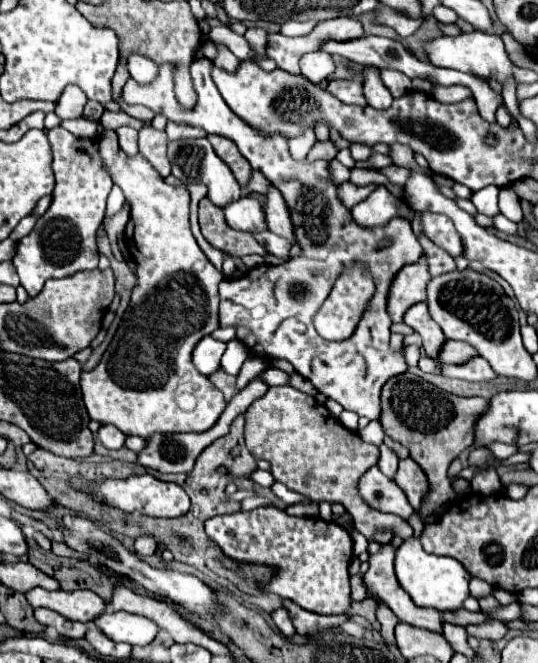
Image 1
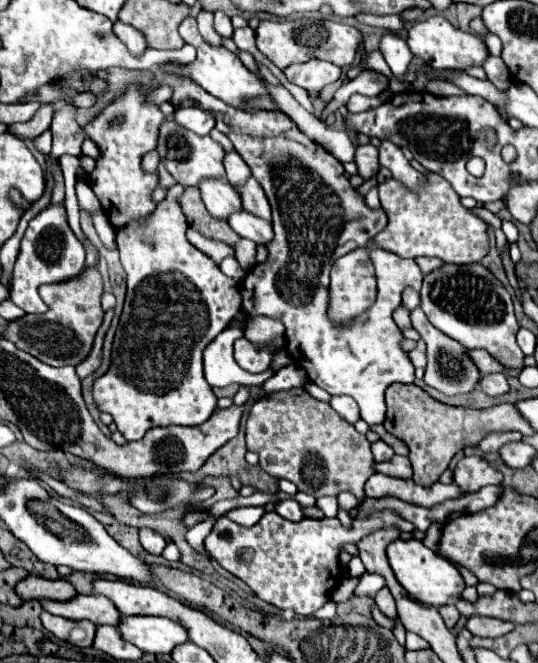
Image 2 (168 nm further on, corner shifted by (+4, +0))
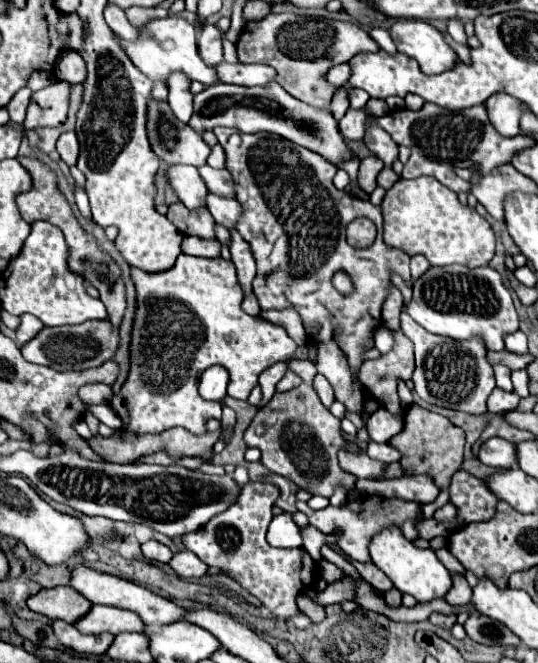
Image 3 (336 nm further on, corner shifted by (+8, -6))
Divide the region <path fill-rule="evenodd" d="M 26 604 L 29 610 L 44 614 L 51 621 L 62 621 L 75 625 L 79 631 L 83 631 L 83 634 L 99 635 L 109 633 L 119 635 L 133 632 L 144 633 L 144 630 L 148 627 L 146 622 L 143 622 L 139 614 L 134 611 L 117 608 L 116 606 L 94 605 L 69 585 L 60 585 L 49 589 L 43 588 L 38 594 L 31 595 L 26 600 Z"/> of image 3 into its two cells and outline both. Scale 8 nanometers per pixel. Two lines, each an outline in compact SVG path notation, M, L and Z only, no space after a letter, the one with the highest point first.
M55 586L42 589L38 594L31 595L26 604L29 610L44 614L51 621L68 622L74 625L90 613L92 602L74 590L72 586Z
M107 605L92 606L90 613L74 622L74 625L79 631L83 631L83 634L89 635L144 633L148 627L134 611Z

